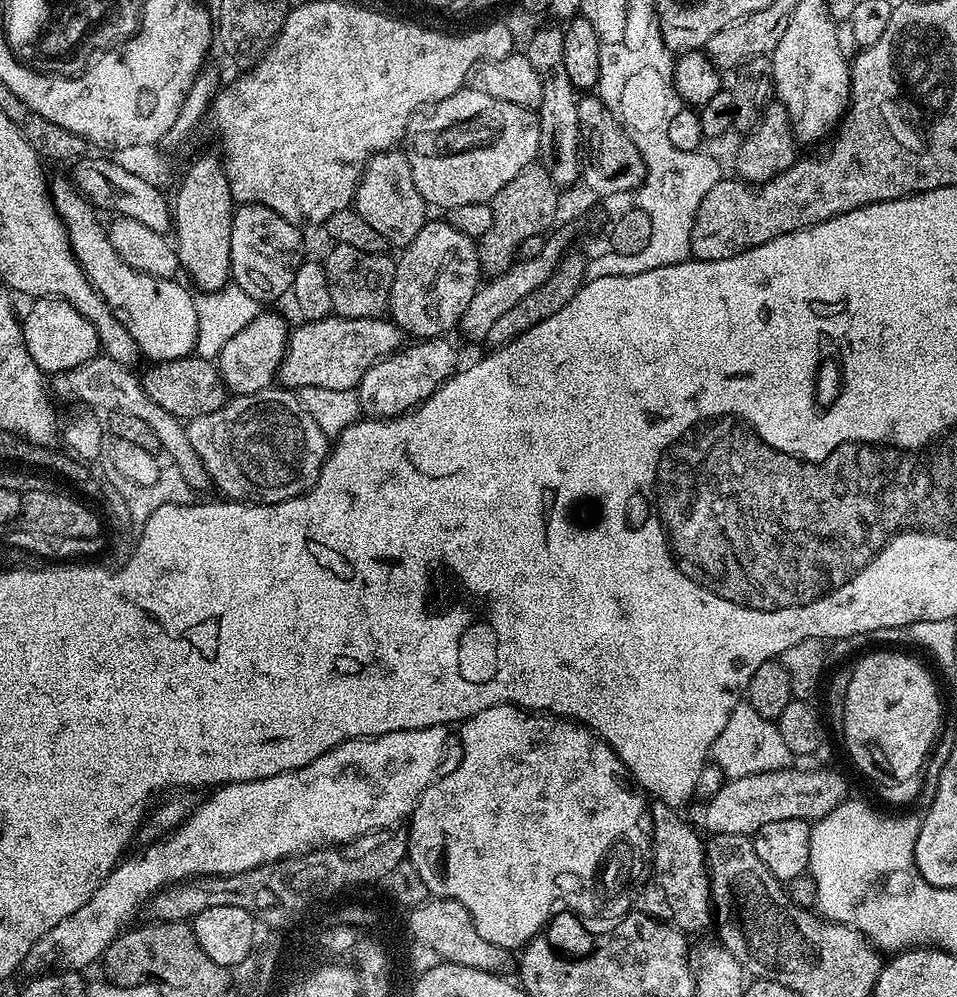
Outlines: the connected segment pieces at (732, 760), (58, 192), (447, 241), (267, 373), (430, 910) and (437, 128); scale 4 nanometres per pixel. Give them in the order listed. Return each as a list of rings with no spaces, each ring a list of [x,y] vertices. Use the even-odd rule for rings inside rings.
[[[741,702],[734,706],[730,722],[722,726],[722,734],[712,744],[711,759],[721,768],[725,777],[731,779],[746,778],[747,775],[762,774],[764,771],[787,769],[790,753],[786,742],[782,742],[780,725],[775,720],[762,718],[754,706]]]
[[[53,179],[50,191],[52,205],[68,232],[68,245],[72,248],[74,258],[94,286],[94,290],[102,294],[114,318],[118,318],[118,322],[126,326],[130,338],[134,338],[141,353],[152,362],[177,360],[193,355],[198,334],[193,293],[188,293],[179,284],[179,279],[163,280],[122,262],[114,246],[110,246],[107,227],[103,223],[100,225],[100,220],[96,217],[99,216],[97,209],[92,207],[92,203],[83,194],[76,191],[71,179]]]
[[[429,219],[414,242],[399,253],[388,312],[409,337],[440,338],[460,323],[470,298],[482,283],[480,249],[473,237],[462,234],[447,219]]]
[[[264,310],[225,342],[218,357],[218,367],[220,377],[224,379],[227,391],[233,397],[258,394],[258,390],[273,387],[288,345],[289,331],[290,324],[278,313]]]
[[[429,898],[425,904],[419,904],[417,908],[411,909],[407,916],[408,928],[412,931],[411,939],[424,942],[431,949],[436,950],[441,961],[470,966],[483,972],[499,973],[501,971],[502,949],[494,946],[494,942],[486,942],[486,938],[482,938],[482,934],[478,934],[466,906],[462,906],[462,902],[451,898]]]
[[[465,86],[425,111],[411,125],[406,136],[407,144],[406,155],[414,186],[418,186],[418,194],[425,204],[437,204],[441,210],[467,204],[486,204],[494,199],[502,186],[506,186],[506,182],[514,182],[514,178],[518,178],[518,174],[539,157],[540,122],[533,109],[514,106],[514,102],[502,102],[502,98],[490,98],[490,94],[475,92],[471,86]]]

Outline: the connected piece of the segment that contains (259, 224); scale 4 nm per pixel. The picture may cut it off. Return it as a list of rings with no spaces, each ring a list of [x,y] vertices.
[[[242,204],[233,211],[230,226],[231,283],[259,302],[287,297],[292,290],[294,274],[306,259],[304,236],[297,225],[286,222],[261,204]]]

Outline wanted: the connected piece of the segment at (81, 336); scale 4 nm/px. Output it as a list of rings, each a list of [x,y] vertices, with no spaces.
[[[40,298],[25,316],[22,316],[24,344],[33,359],[44,374],[69,372],[74,366],[82,366],[82,362],[94,359],[101,351],[100,339],[82,314],[74,310],[64,300],[55,298]]]

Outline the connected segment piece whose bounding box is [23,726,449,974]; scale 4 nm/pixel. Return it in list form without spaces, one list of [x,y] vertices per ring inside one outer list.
[[[430,726],[429,728],[419,728],[418,730],[398,730],[390,734],[369,736],[359,740],[346,740],[343,744],[337,744],[336,747],[329,750],[326,754],[314,758],[314,762],[310,762],[301,768],[296,768],[293,772],[283,772],[277,776],[266,778],[262,782],[230,786],[227,790],[220,788],[203,801],[205,804],[197,806],[196,813],[194,813],[193,816],[191,813],[191,815],[167,837],[169,840],[166,841],[165,844],[150,845],[141,856],[134,857],[132,861],[128,861],[128,858],[121,859],[120,863],[117,864],[108,877],[100,883],[98,890],[94,890],[94,894],[85,904],[78,906],[78,910],[74,910],[74,914],[70,914],[70,918],[62,918],[62,922],[58,922],[58,926],[46,930],[46,934],[42,934],[42,938],[38,938],[38,942],[34,942],[30,954],[24,959],[23,967],[25,969],[29,968],[32,974],[44,974],[49,970],[83,973],[85,971],[84,968],[90,967],[95,960],[97,963],[110,946],[110,942],[114,942],[114,938],[125,931],[125,929],[135,921],[132,919],[135,918],[140,907],[142,907],[143,904],[145,907],[145,905],[151,901],[152,897],[169,882],[183,882],[202,876],[233,876],[234,874],[242,874],[246,870],[254,870],[263,864],[278,864],[281,860],[286,860],[293,856],[300,856],[307,852],[313,852],[316,849],[327,849],[329,846],[351,844],[351,842],[367,837],[369,834],[379,833],[381,831],[379,828],[392,828],[399,820],[407,821],[409,817],[411,817],[413,810],[416,809],[416,804],[422,798],[422,794],[432,785],[433,780],[437,779],[438,773],[441,771],[440,763],[444,760],[444,747],[448,744],[448,732],[449,729],[447,727]]]

